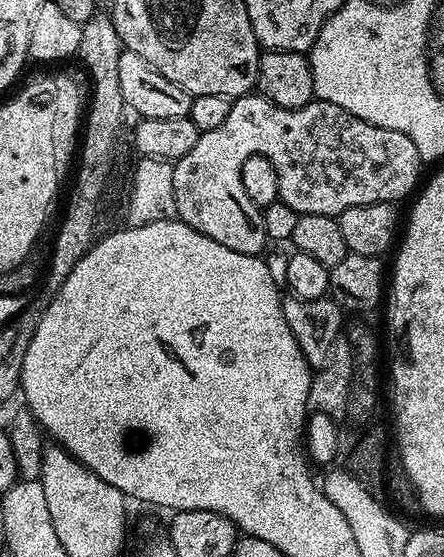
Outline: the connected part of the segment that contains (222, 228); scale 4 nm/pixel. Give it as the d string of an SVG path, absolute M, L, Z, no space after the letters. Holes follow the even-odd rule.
M245 94L231 101L228 116L217 128L201 131L188 156L174 163L172 192L176 192L178 218L196 228L196 232L216 240L216 244L232 248L232 252L261 255L264 243L264 235L259 229L262 212L252 200L248 200L244 184L240 184L240 168L244 168L244 160L253 154L263 154L272 160L272 168L276 168L280 180L279 199L299 215L337 216L348 208L356 208L356 204L398 204L401 198L409 199L419 189L418 177L424 163L416 144L412 144L404 132L387 133L386 142L382 142L382 138L383 131L378 130L376 124L368 124L368 120L360 120L360 116L352 116L352 112L336 108L336 104L315 100L298 110L289 110L272 104L272 100L263 94ZM230 222L238 230L230 230Z

